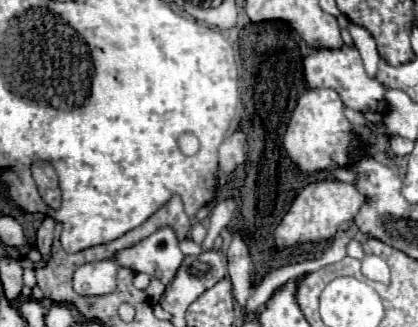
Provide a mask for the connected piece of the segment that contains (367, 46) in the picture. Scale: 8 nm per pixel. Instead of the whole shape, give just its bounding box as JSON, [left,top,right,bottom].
[348,22,380,76]

